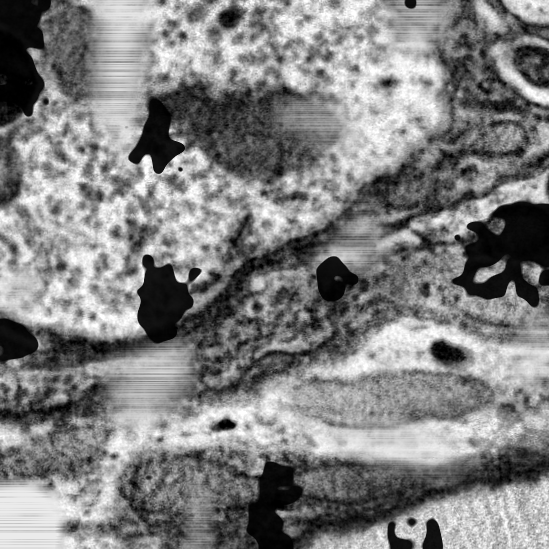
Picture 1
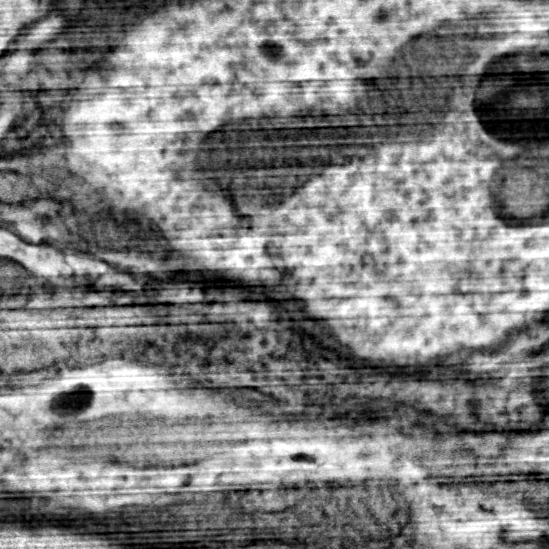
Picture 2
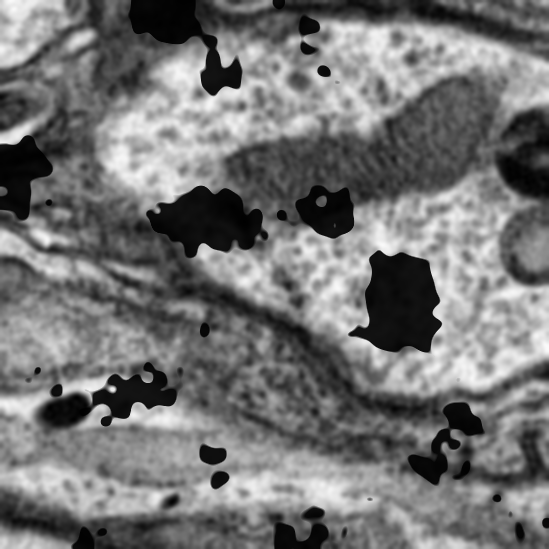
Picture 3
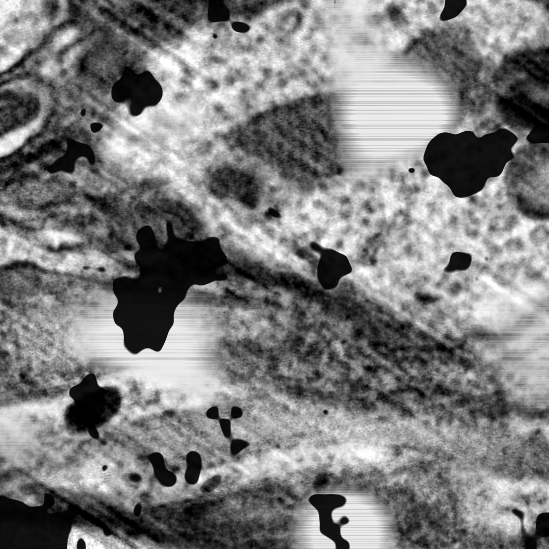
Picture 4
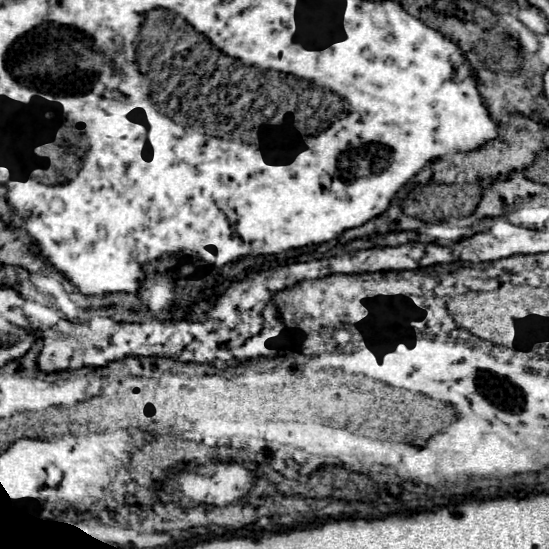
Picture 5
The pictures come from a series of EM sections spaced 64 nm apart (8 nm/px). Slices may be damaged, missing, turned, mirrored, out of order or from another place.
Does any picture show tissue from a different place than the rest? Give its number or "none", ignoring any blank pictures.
none

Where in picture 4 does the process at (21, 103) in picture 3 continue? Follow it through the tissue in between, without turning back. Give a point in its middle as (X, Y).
(1, 121)

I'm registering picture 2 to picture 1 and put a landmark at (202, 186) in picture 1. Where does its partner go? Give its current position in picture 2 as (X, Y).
(311, 218)

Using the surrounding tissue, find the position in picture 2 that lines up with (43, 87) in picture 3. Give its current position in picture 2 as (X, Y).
(16, 82)

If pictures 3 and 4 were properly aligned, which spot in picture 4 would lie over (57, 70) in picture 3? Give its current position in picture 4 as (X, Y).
(43, 70)

